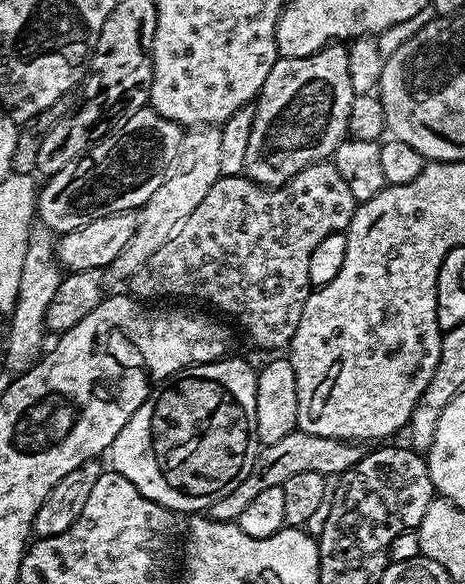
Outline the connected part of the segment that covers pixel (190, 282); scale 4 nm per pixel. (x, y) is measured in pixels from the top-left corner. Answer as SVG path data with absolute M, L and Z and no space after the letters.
M330 160L310 164L305 170L295 174L286 184L271 188L251 182L246 176L234 178L221 176L214 184L214 188L210 188L210 192L206 192L206 200L202 200L202 204L198 204L198 208L194 208L190 220L186 220L186 224L182 224L182 228L176 233L174 240L166 240L166 244L162 244L162 248L158 248L158 252L154 252L154 256L150 256L150 260L146 260L146 264L142 264L142 268L138 268L138 272L134 272L134 276L130 280L131 297L137 300L197 298L198 301L205 302L206 305L213 306L214 309L221 310L224 314L229 314L262 349L276 350L272 352L283 351L280 349L283 346L285 349L291 343L294 332L298 332L298 320L302 320L302 308L306 308L308 295L314 289L310 284L310 256L314 252L314 248L318 248L318 244L322 244L322 240L326 240L326 236L345 233L357 205L346 180L342 180L338 168Z

